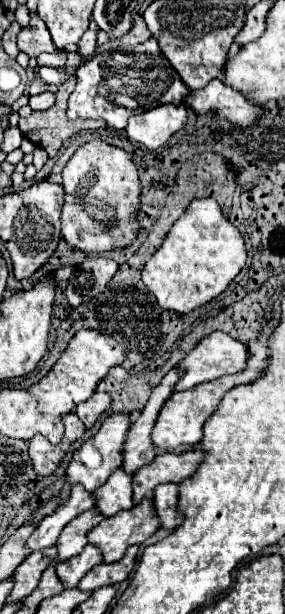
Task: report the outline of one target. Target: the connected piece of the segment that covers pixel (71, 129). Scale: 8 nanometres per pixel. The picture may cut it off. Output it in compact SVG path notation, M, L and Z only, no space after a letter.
M70 75L56 91L56 103L46 111L34 111L30 117L20 119L18 129L34 145L42 147L52 159L58 155L60 147L82 129L80 123L74 123L66 117L68 97L76 85L76 75Z

